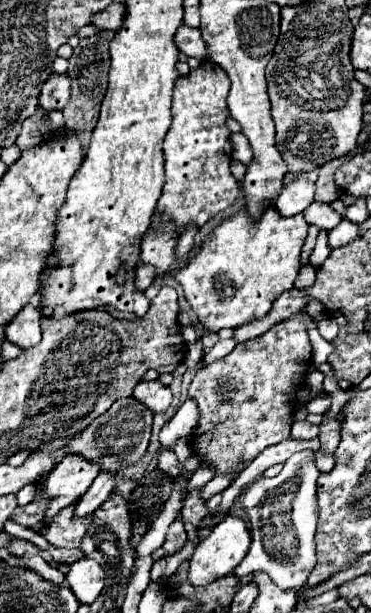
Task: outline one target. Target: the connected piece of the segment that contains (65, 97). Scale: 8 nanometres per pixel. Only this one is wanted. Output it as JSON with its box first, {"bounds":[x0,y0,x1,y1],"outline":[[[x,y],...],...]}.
{"bounds":[39,75,71,111],"outline":[[[51,75],[39,93],[39,107],[51,111],[61,111],[65,103],[69,101],[71,87],[69,87],[69,77],[67,75]]]}

